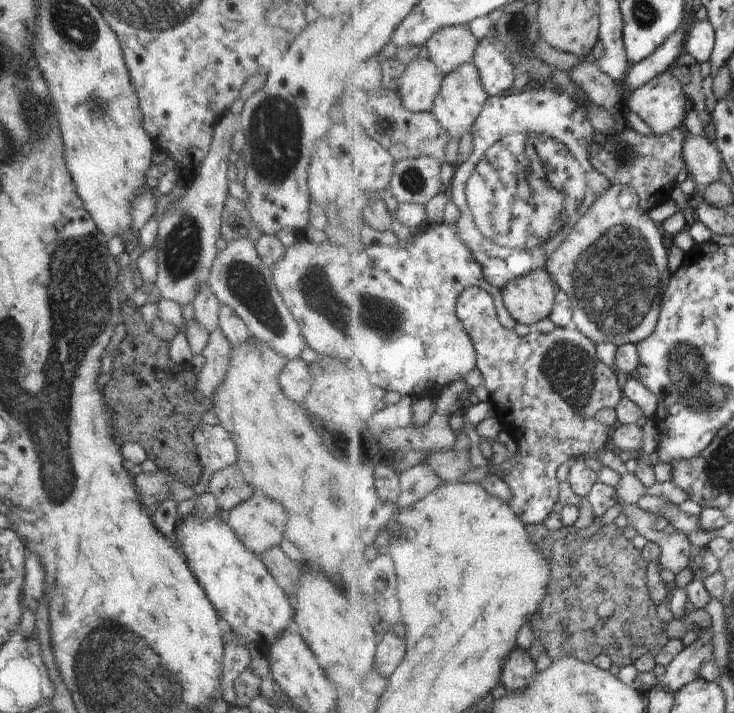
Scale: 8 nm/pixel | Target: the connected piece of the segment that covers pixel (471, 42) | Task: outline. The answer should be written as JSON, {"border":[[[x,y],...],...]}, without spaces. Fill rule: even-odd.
{"border":[[[469,25],[448,26],[434,34],[427,46],[431,60],[450,76],[454,70],[468,62],[475,62],[481,41],[472,33]]]}

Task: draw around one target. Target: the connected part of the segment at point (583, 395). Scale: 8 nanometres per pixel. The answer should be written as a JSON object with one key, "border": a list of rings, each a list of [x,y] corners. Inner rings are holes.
{"border":[[[478,286],[468,288],[459,296],[458,313],[475,341],[479,354],[478,368],[484,376],[485,386],[492,392],[492,403],[504,420],[506,429],[514,434],[520,446],[520,462],[509,472],[500,472],[514,492],[510,506],[526,525],[544,523],[561,501],[558,468],[568,460],[584,457],[599,459],[600,452],[612,447],[615,427],[598,422],[596,414],[604,409],[616,410],[626,396],[625,388],[620,389],[618,374],[599,356],[597,343],[574,324],[571,327],[556,327],[547,334],[532,329],[529,335],[520,336],[502,324],[496,298]]]}

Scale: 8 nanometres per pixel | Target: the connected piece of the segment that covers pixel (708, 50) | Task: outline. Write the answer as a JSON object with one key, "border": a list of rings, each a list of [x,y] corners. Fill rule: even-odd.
{"border":[[[710,18],[696,22],[689,30],[686,38],[686,50],[702,64],[713,58],[717,48],[716,26],[712,25]]]}

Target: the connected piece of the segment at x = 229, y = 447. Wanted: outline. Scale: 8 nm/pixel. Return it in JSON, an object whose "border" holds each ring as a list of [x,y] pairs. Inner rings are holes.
{"border":[[[199,423],[195,428],[193,444],[202,468],[200,480],[193,484],[193,492],[200,496],[207,491],[212,474],[236,465],[238,448],[228,430],[221,425],[210,426],[204,423]]]}

